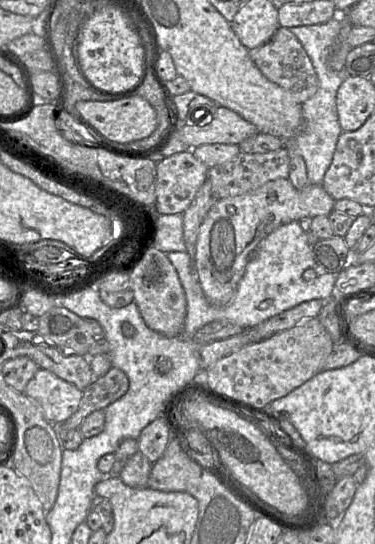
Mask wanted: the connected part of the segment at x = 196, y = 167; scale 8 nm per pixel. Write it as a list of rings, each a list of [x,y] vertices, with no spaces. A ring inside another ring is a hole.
[[[191,151],[173,154],[156,163],[158,214],[183,214],[207,180],[208,167]]]

